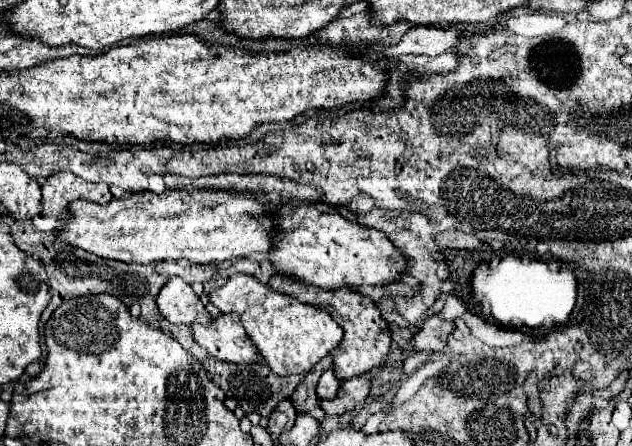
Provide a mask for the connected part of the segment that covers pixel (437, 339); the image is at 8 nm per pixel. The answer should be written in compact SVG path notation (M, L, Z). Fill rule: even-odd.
M437 313L427 317L423 327L413 335L413 345L417 351L431 349L431 351L443 351L449 333L455 329L455 321L445 321Z

